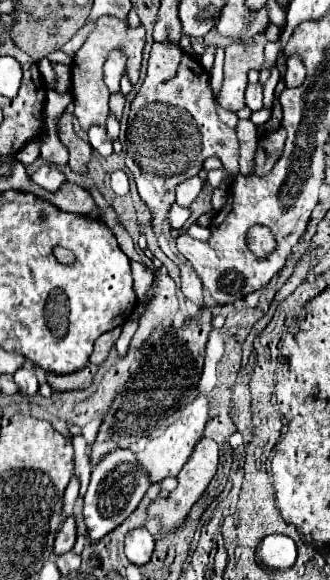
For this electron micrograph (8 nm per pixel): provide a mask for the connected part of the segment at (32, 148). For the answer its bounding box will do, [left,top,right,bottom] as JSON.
[17,140,39,164]

